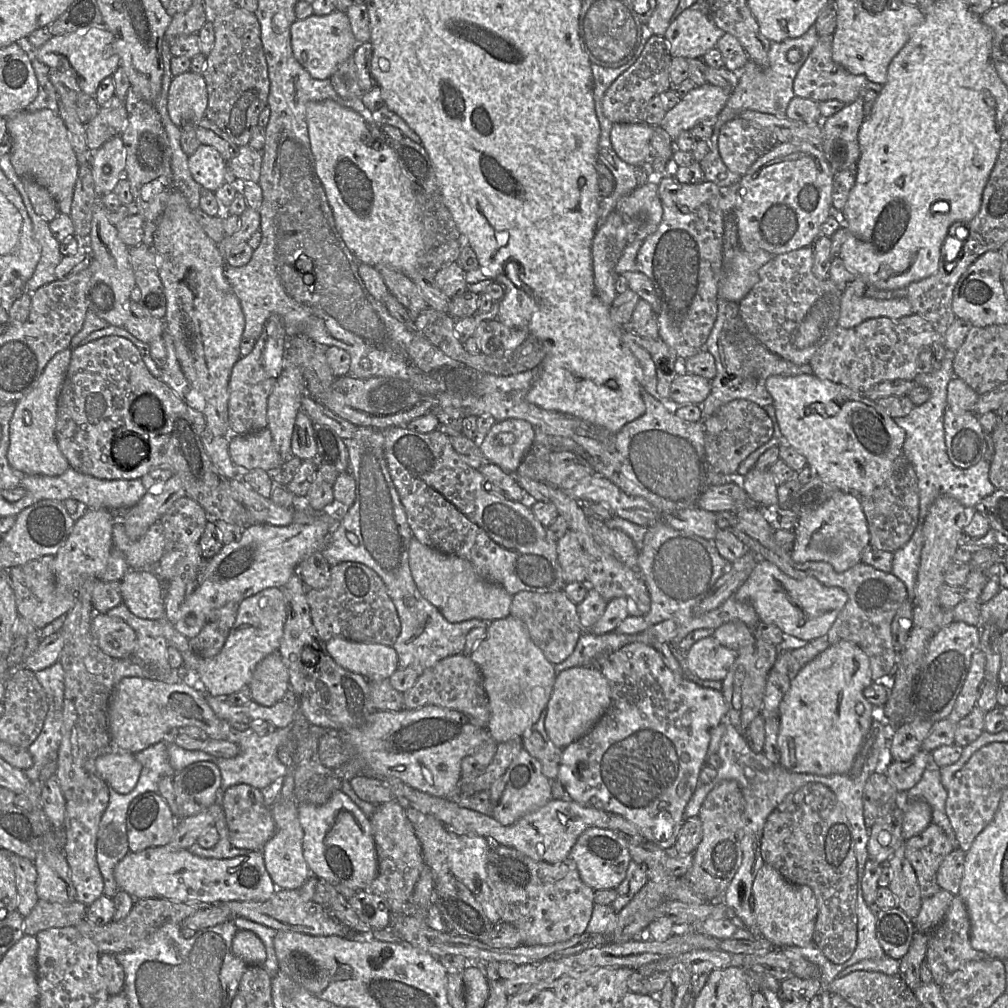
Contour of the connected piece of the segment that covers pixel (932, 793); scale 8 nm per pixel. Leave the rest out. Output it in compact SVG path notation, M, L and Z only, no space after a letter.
M933 764L925 770L920 781L907 791L909 801L925 800L932 808L932 822L940 826L946 833L955 848L959 843L945 812L947 789L941 783L940 768Z

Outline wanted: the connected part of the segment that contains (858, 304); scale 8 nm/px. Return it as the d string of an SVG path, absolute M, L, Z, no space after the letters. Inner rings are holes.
M845 290L841 298L838 325L848 329L871 318L897 319L913 313L907 297L875 299L865 295L856 296L851 290Z

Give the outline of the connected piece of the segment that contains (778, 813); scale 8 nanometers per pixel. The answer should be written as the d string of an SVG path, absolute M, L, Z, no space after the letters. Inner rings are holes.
M809 782L789 793L765 822L761 855L788 881L813 890L818 905L813 941L823 954L834 963L850 959L857 946L857 859L850 822L831 789Z

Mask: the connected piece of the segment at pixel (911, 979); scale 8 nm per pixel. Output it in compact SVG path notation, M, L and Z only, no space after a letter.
M915 932L906 955L900 960L899 976L911 990L921 984L920 968L929 947L929 934Z

